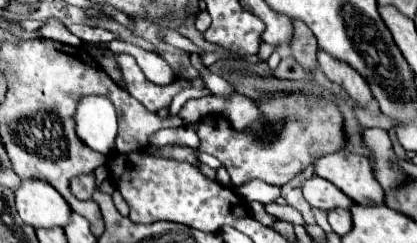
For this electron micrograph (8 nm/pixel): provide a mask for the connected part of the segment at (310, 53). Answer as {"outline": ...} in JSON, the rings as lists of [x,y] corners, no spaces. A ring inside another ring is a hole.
{"outline":[[[294,19],[292,25],[294,25],[294,35],[292,35],[292,41],[290,41],[292,57],[294,57],[304,69],[316,67],[318,45],[316,45],[314,33],[304,25],[304,21],[296,21],[296,19]]]}

